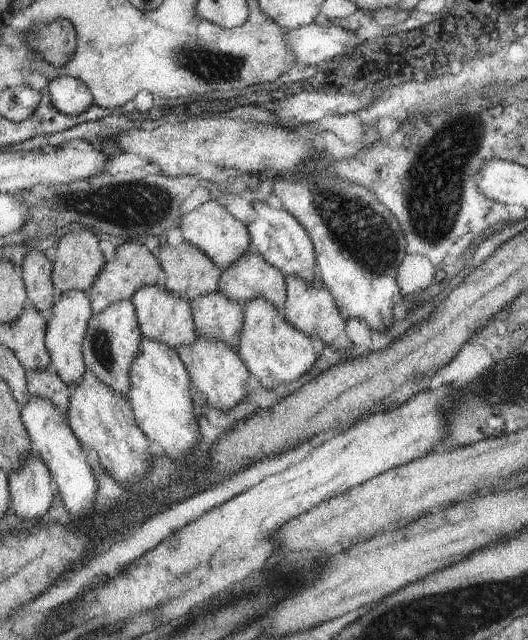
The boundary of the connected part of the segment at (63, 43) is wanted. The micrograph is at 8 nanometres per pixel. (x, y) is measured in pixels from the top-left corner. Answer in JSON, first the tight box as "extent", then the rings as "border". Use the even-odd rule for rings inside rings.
{"extent":[20,18,76,68],"border":[[[63,18],[37,28],[31,26],[29,32],[20,33],[20,40],[27,51],[37,52],[41,60],[55,68],[63,68],[75,56],[76,30]]]}

